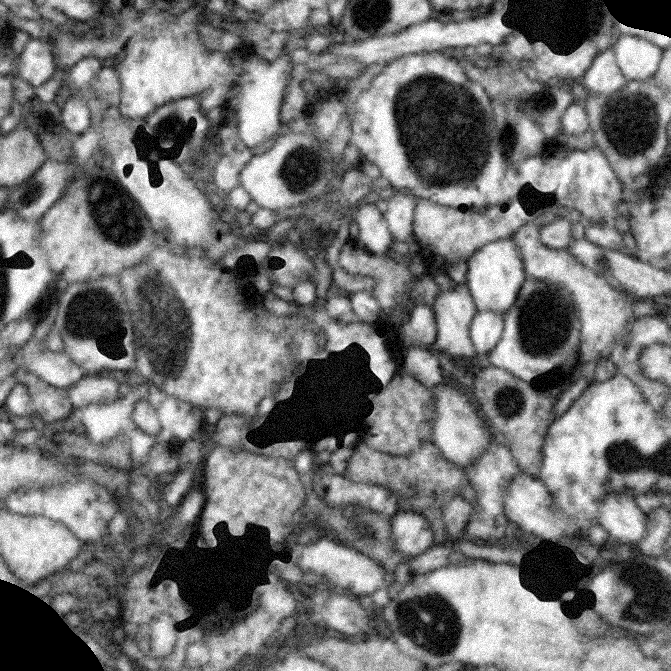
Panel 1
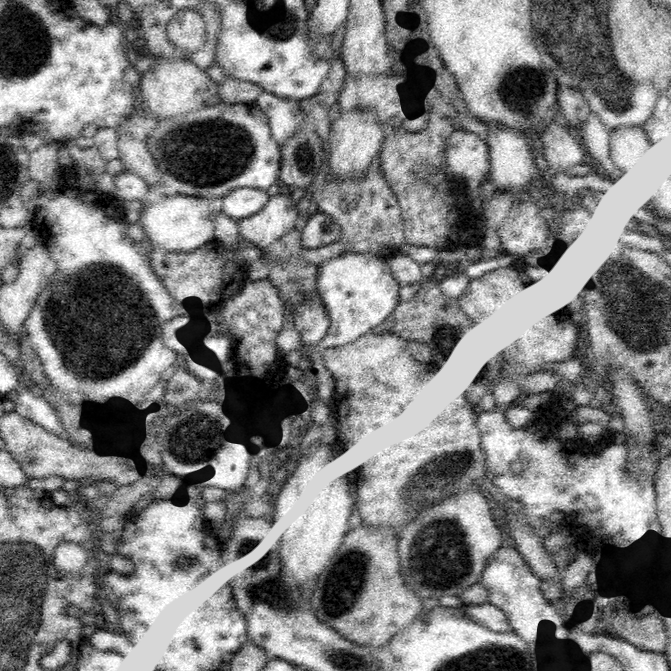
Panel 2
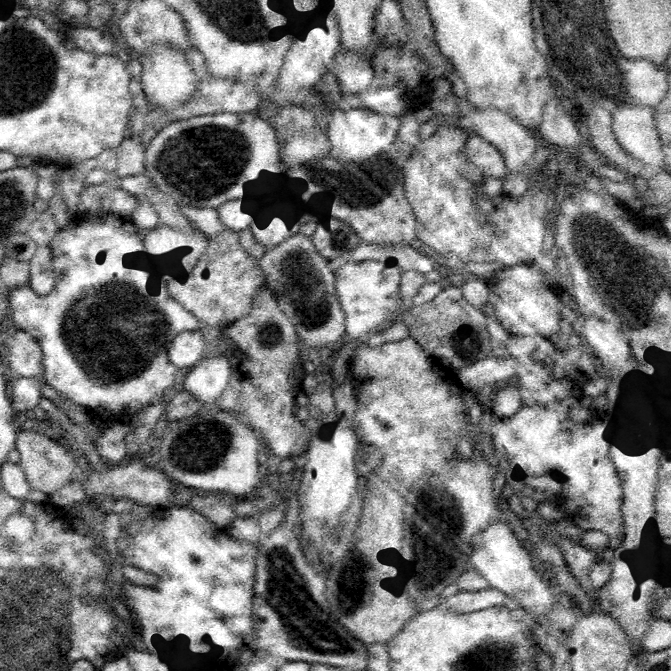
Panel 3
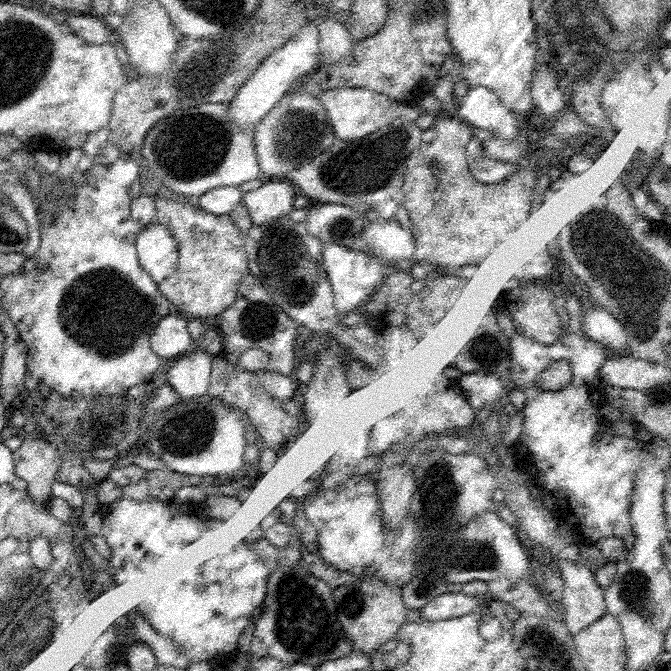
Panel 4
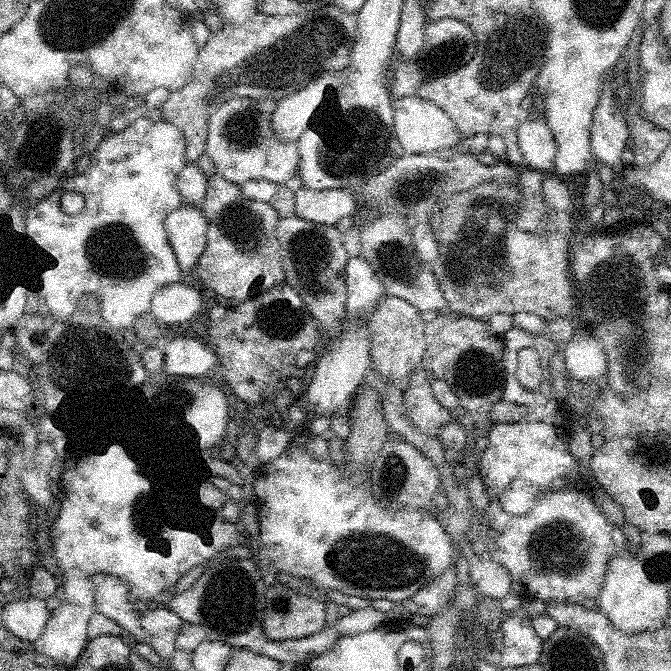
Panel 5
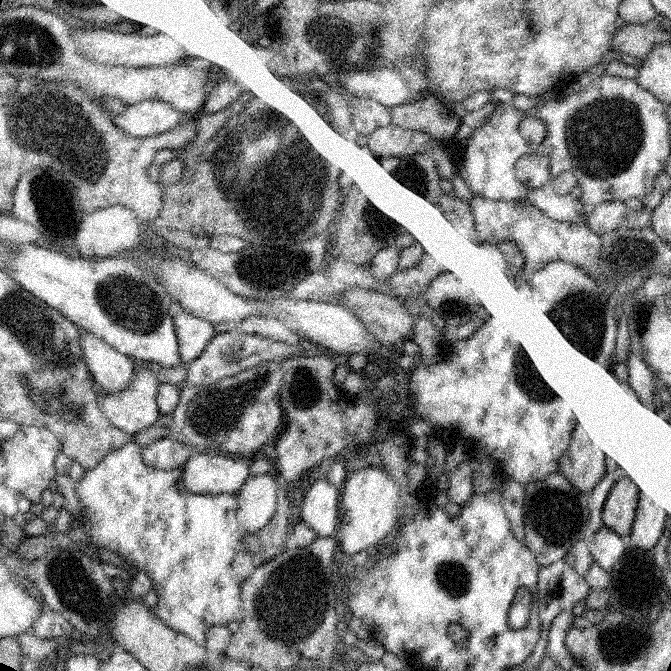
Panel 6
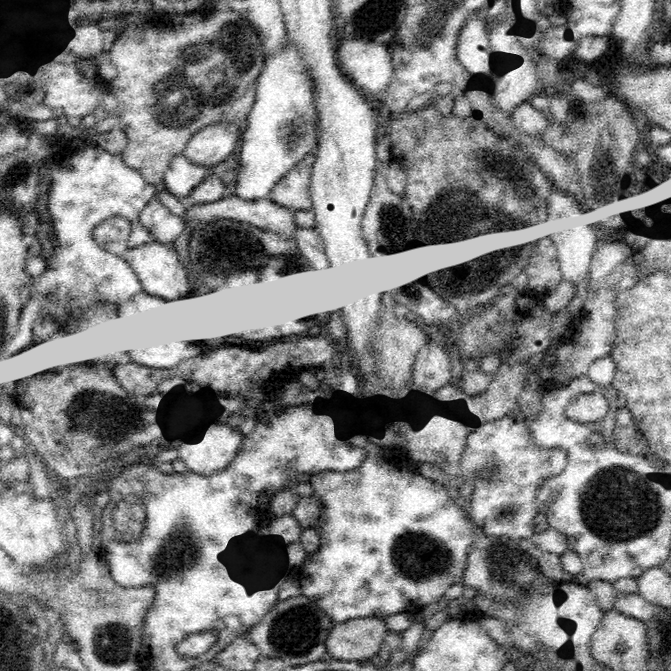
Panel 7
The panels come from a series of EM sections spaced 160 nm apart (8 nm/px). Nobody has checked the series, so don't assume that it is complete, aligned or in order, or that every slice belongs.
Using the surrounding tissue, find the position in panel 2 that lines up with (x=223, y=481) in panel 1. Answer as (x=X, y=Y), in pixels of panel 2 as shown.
(x=529, y=369)

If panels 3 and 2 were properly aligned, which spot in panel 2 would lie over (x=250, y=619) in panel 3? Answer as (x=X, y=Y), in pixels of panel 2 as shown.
(x=239, y=618)

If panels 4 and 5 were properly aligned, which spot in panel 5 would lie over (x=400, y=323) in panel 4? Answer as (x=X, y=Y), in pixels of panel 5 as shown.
(x=408, y=352)

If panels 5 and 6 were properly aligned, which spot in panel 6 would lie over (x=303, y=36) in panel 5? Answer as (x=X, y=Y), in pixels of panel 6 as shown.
(x=20, y=329)

